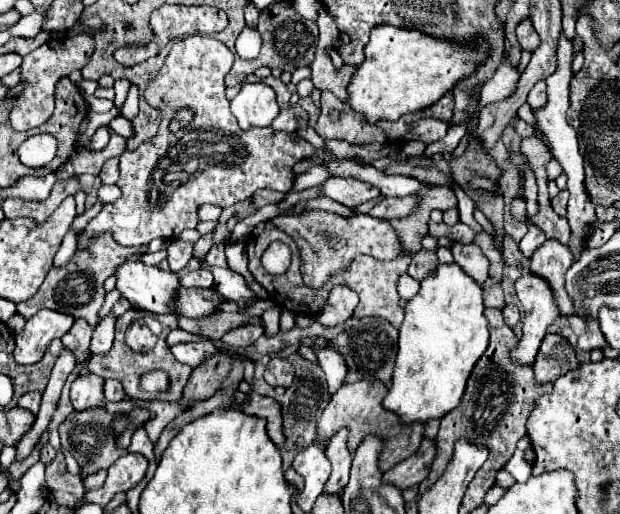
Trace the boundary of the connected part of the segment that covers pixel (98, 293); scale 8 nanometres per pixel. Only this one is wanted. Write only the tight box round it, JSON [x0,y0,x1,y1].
[16,234,146,326]

